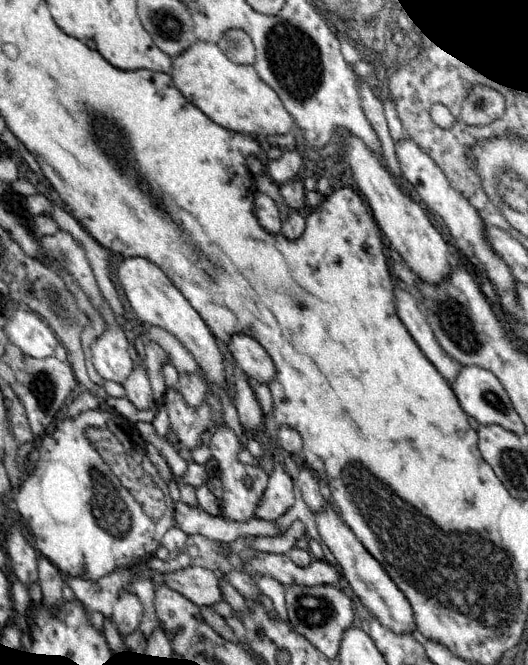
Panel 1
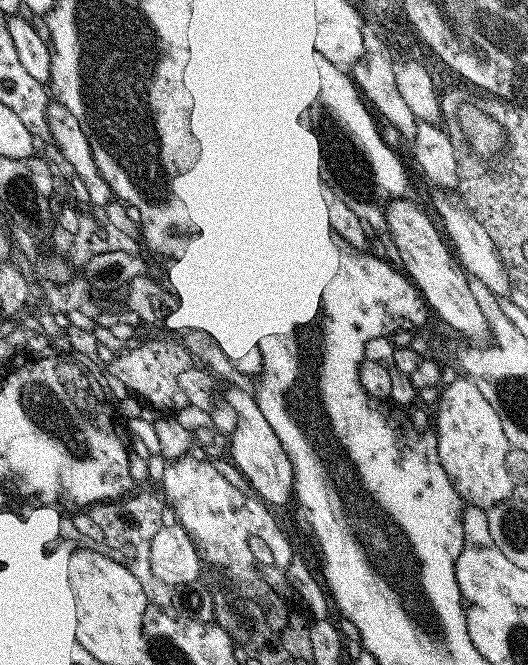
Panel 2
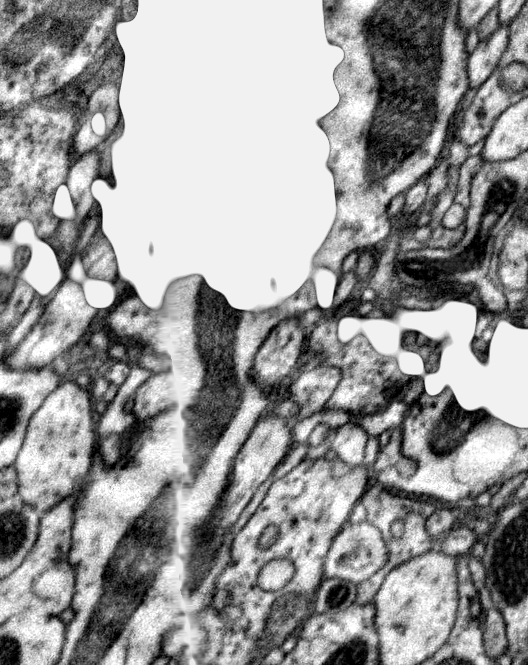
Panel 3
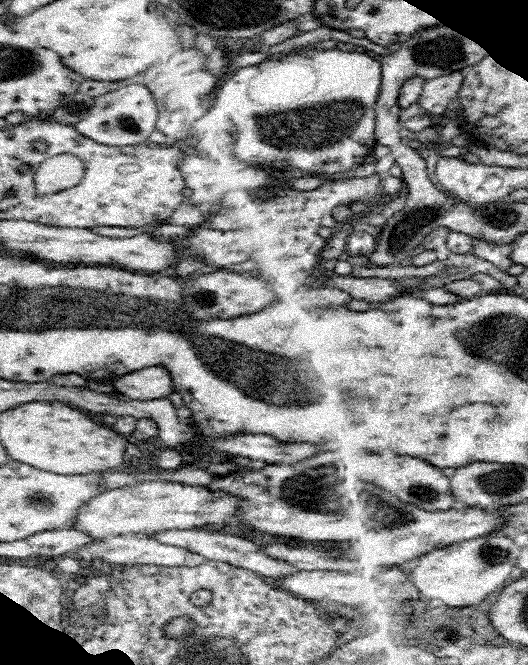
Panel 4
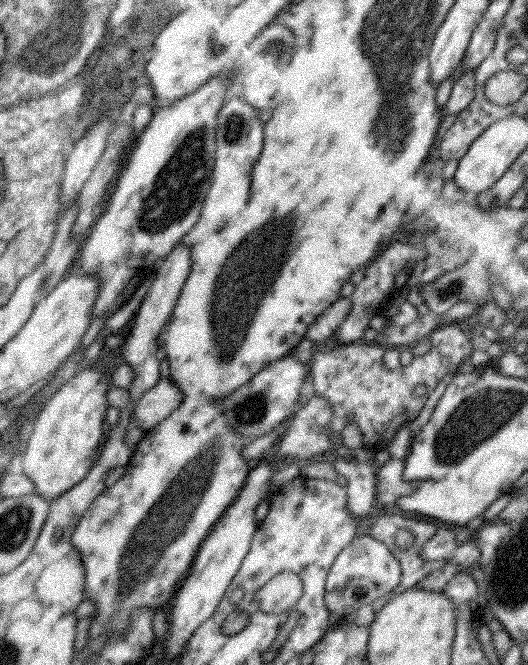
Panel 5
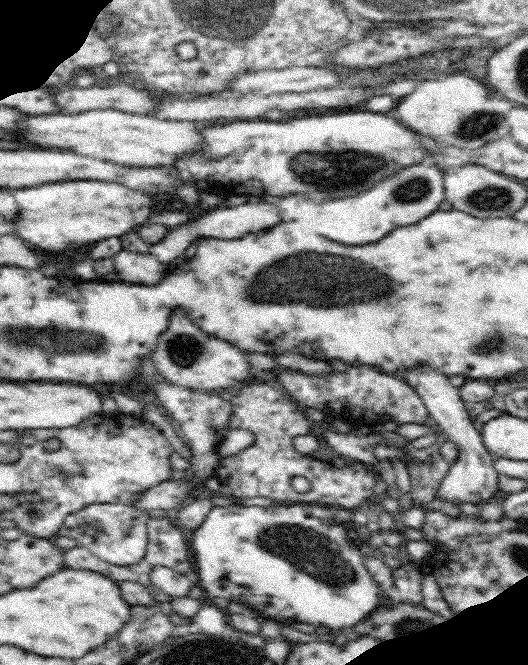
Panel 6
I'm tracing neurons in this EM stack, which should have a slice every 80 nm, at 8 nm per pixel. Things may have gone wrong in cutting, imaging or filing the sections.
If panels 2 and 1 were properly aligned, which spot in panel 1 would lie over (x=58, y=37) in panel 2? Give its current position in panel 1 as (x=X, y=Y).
(x=464, y=631)

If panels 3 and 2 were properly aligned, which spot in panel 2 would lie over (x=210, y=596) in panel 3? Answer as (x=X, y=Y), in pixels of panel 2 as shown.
(x=316, y=606)

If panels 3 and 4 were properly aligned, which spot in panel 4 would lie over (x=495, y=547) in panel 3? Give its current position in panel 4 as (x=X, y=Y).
(x=214, y=22)

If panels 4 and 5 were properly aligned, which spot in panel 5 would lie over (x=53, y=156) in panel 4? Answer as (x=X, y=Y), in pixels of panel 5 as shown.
(x=292, y=605)

